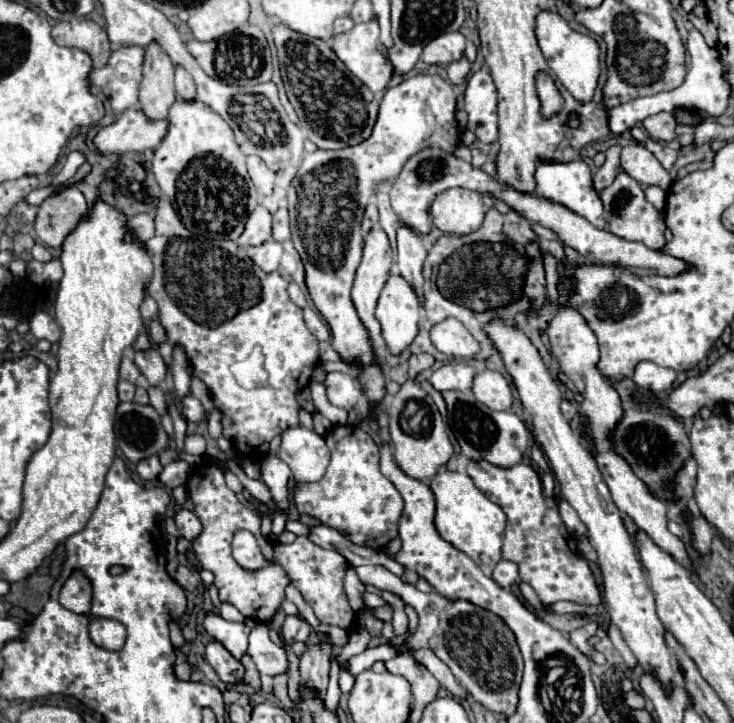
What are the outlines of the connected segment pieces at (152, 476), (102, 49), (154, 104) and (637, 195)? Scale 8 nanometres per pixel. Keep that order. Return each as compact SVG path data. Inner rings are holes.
M157 455L147 457L147 459L143 459L143 461L137 463L137 473L145 481L157 481L157 477L159 477L161 471L163 471L163 465L161 465L161 461L159 461Z
M91 19L59 21L53 27L51 35L57 45L77 47L77 49L87 51L93 59L93 67L103 67L109 61L111 43L107 39L107 33Z
M151 43L145 49L143 81L139 87L141 111L147 115L147 119L161 121L167 117L167 111L173 105L173 101L175 101L173 63L157 43Z
M619 171L615 181L599 193L603 207L605 207L605 223L607 231L625 239L625 241L637 241L647 245L649 249L663 249L665 247L665 221L661 213L645 199L643 187L631 179L625 171Z

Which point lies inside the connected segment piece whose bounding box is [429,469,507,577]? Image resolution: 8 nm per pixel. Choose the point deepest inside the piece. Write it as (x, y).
(469, 520)

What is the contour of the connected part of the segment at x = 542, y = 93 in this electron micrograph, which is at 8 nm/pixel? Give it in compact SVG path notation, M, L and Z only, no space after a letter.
M539 73L539 77L535 77L535 87L539 93L543 117L553 117L563 111L563 95L547 73Z

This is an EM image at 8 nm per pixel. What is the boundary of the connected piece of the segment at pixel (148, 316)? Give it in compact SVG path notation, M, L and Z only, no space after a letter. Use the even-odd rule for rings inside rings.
M151 295L145 297L145 301L143 301L143 305L141 305L141 315L143 315L145 321L153 321L153 319L159 317L159 309L157 309L155 299L153 299Z

